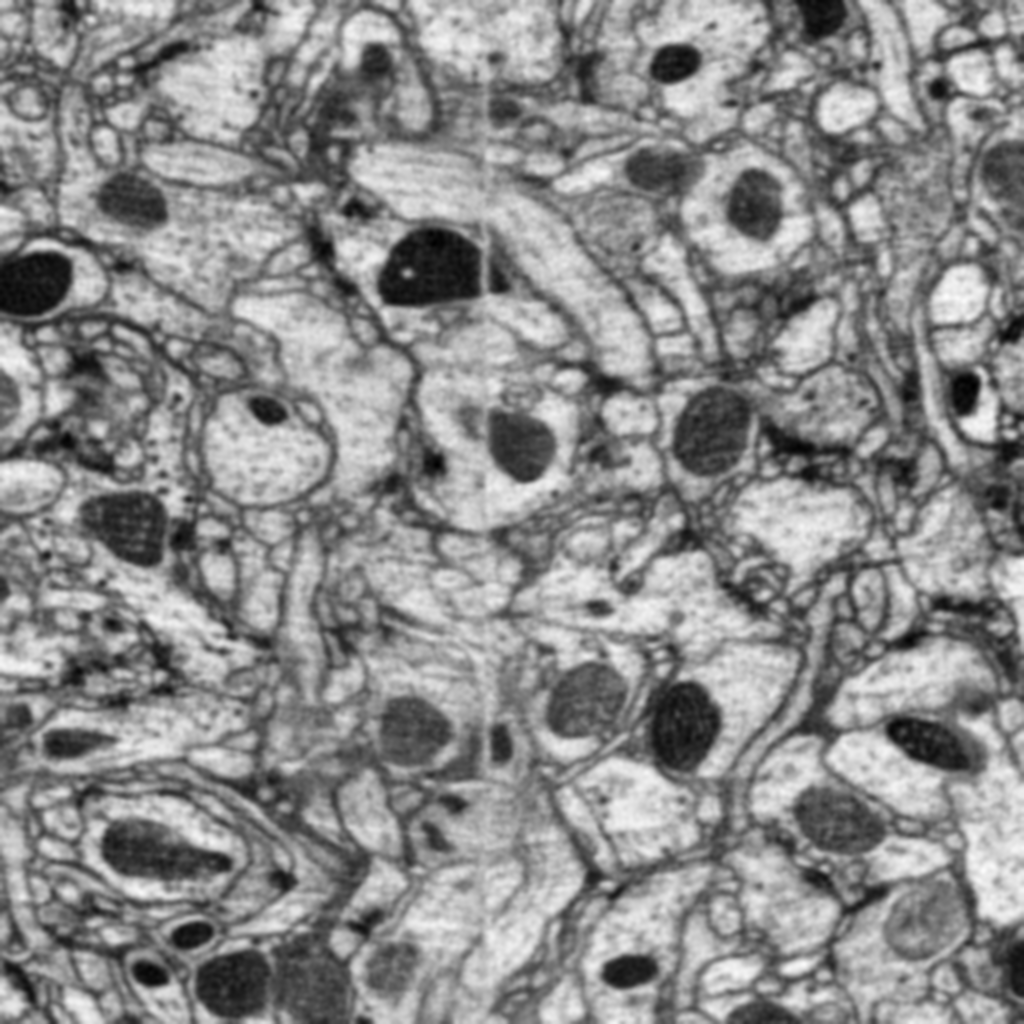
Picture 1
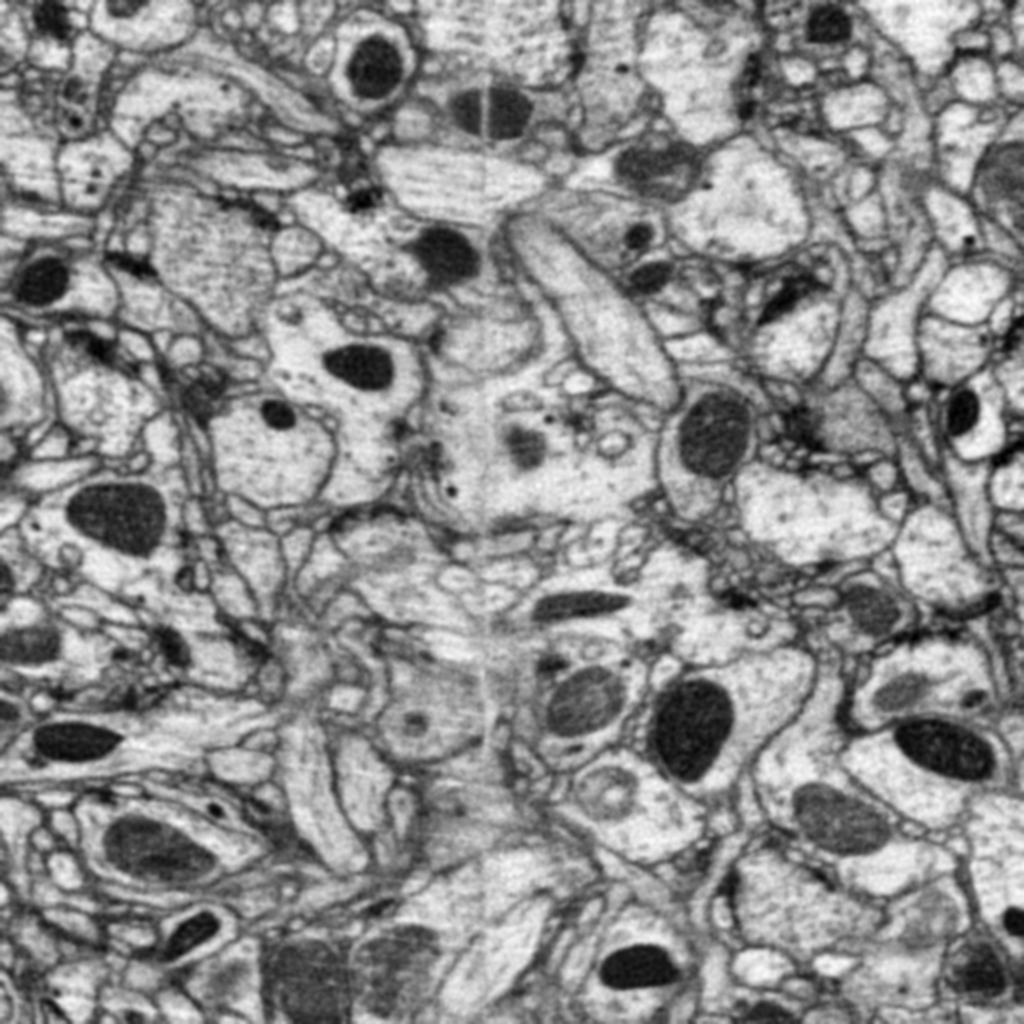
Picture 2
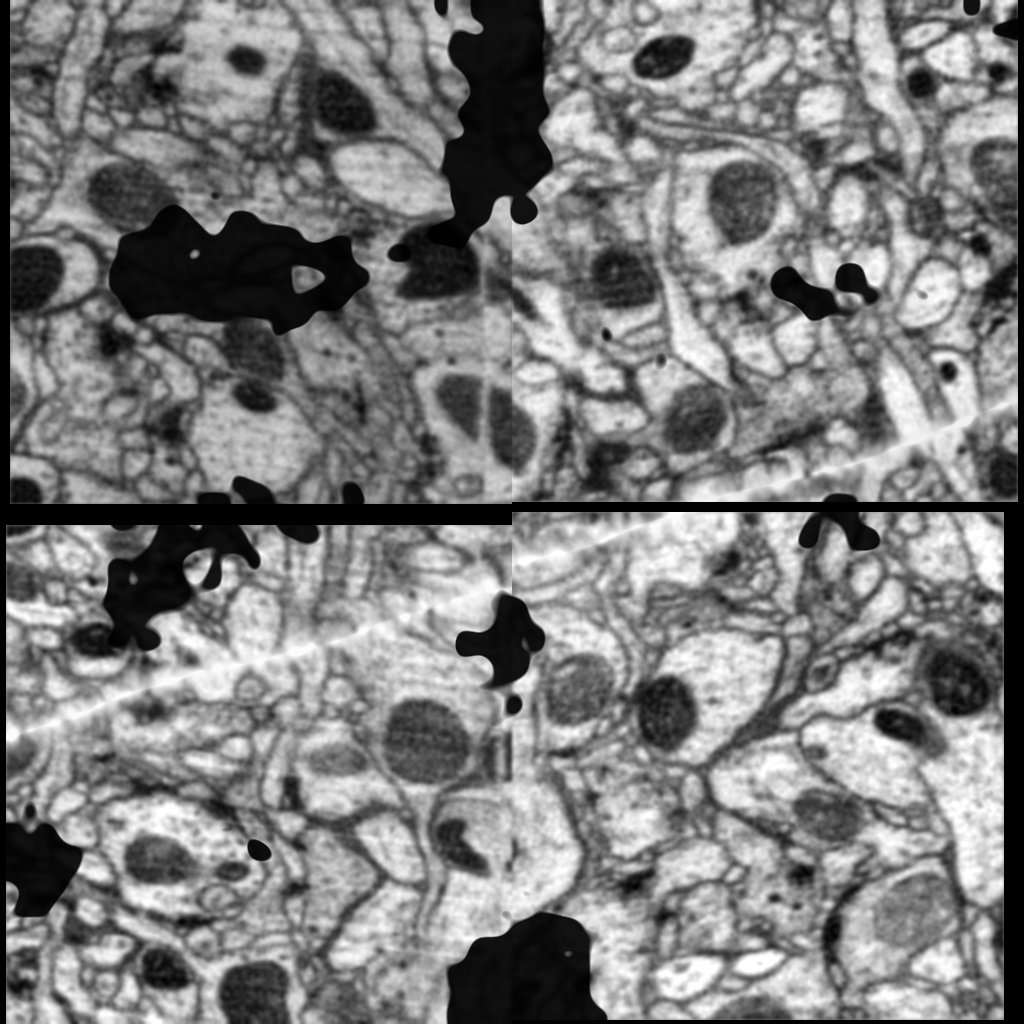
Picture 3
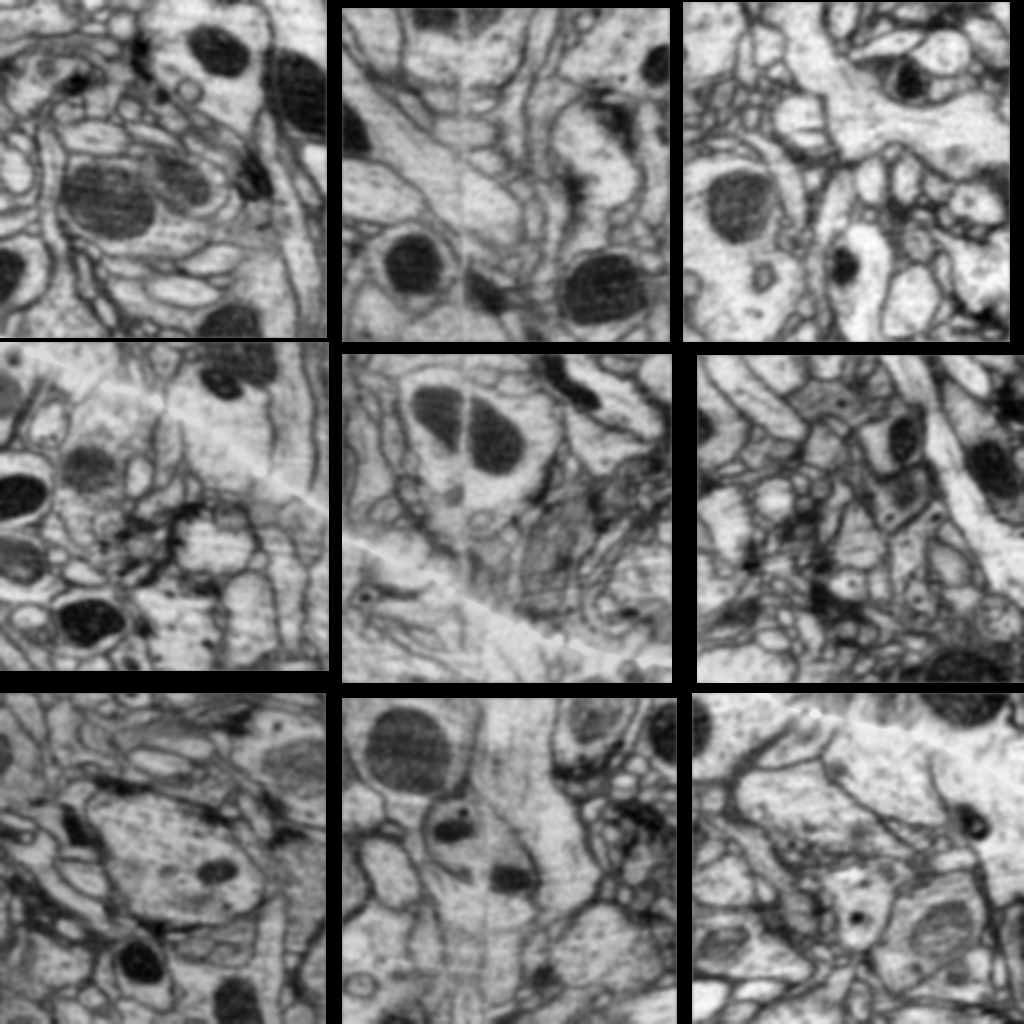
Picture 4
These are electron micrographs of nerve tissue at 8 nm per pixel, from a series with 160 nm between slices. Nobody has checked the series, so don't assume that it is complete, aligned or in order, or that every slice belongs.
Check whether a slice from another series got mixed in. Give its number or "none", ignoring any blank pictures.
none

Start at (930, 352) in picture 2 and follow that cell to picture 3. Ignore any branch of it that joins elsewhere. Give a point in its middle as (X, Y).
(960, 333)

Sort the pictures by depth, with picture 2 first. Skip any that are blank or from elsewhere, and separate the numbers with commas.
2, 1, 3, 4

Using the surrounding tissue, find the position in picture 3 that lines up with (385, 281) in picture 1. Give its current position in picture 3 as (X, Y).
(384, 275)

